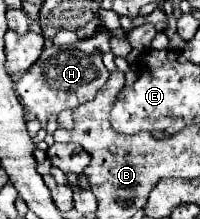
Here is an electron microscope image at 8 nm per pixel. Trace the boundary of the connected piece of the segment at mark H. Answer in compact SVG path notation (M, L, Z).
M100 31L98 35L78 41L72 47L46 47L40 59L34 63L30 71L26 71L16 81L16 93L26 111L36 117L48 117L52 113L60 113L64 109L74 109L84 101L90 101L100 91L102 83L108 79L110 71L102 63L104 51L110 49L108 31Z

